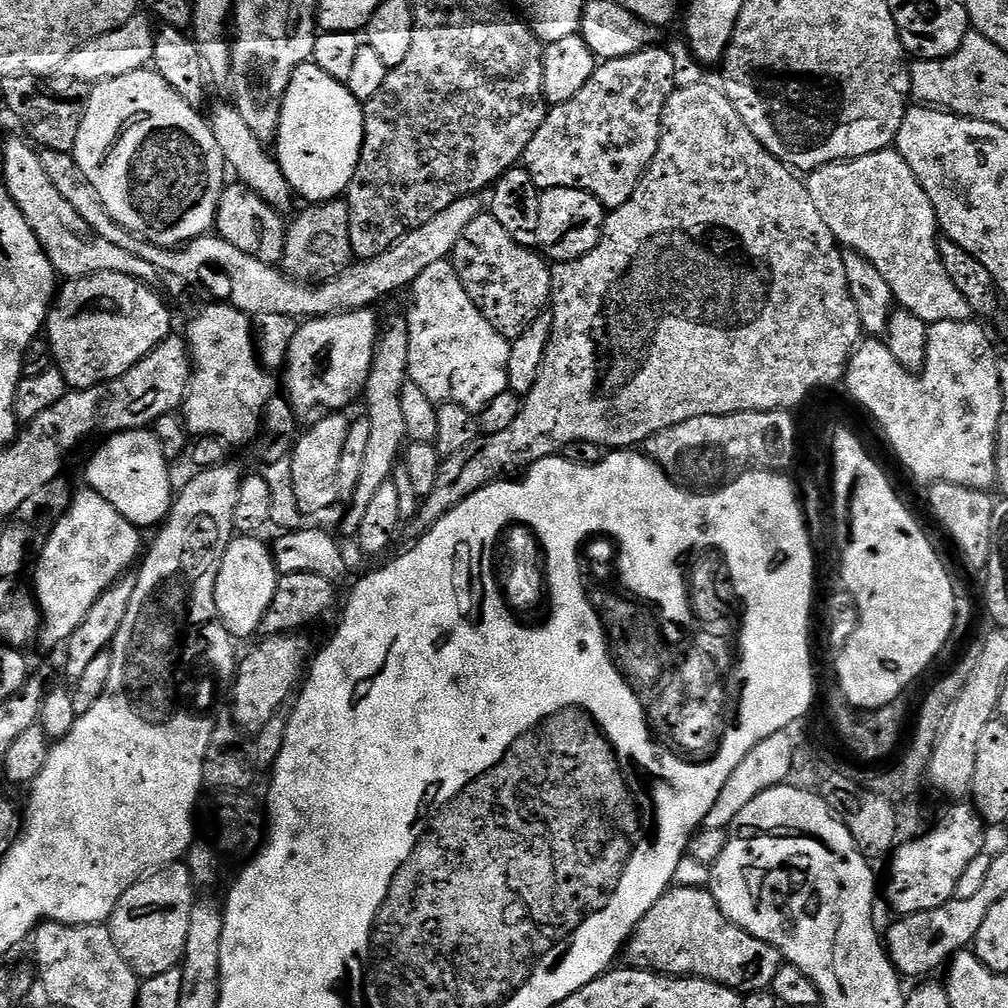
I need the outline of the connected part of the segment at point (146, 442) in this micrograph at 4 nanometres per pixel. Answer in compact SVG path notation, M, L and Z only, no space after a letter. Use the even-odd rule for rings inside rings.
M133 430L109 435L101 444L104 445L88 460L87 487L102 494L136 528L147 530L163 525L172 509L174 487L168 473L170 463L158 438L148 430Z

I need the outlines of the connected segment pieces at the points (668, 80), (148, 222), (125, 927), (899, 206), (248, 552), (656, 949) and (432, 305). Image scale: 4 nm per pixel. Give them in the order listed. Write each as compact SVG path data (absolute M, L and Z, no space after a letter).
M653 46L642 50L638 54L630 54L626 58L614 58L597 63L594 74L590 74L590 82L586 82L586 86L582 86L582 90L578 90L578 94L574 94L574 98L570 98L570 102L562 102L549 107L548 116L542 122L542 126L538 126L538 134L534 134L534 138L530 138L530 146L526 146L522 161L522 167L528 171L530 178L534 178L534 182L539 188L542 190L545 188L586 190L590 194L594 194L594 198L598 198L598 202L602 202L605 209L608 210L622 206L628 201L630 194L634 194L638 182L644 177L644 171L648 169L654 154L658 150L662 110L666 106L673 88L677 87L678 84L678 80L676 80L676 60L666 49L660 47Z
M151 67L139 68L130 74L122 74L122 78L101 80L100 83L91 85L89 92L92 93L89 94L88 100L86 99L84 104L82 126L78 126L78 142L74 142L74 150L71 154L78 162L84 177L88 179L88 184L98 194L102 206L106 206L110 218L114 218L114 222L118 222L120 226L130 230L135 236L141 236L143 240L148 240L150 243L157 244L163 248L179 248L180 245L188 244L194 238L209 235L215 229L220 195L223 194L226 187L224 155L222 150L218 150L218 142L214 142L211 123L205 117L203 120L188 105L191 103L181 93L175 92L166 82L166 78L162 78L159 72Z
M184 862L156 869L122 894L112 912L110 927L118 954L126 958L137 976L166 974L166 970L180 967L186 950L186 933L190 931L190 914L198 903L196 895L198 889Z
M895 150L814 168L806 183L822 222L830 226L836 241L878 266L878 274L886 278L903 311L922 318L929 326L973 319L966 298L942 266L934 206L914 178L914 170Z
M256 534L237 535L226 546L226 554L222 554L222 566L218 570L218 578L214 586L214 602L218 606L218 614L226 626L226 630L237 641L260 632L260 623L270 610L270 602L274 598L274 590L278 573L272 557L271 547L260 541Z
M669 887L650 910L638 922L626 945L627 963L633 968L642 968L646 972L659 972L661 976L695 976L697 980L709 980L721 984L735 992L763 992L771 989L774 974L778 974L782 963L779 950L772 944L754 938L746 930L742 930L718 906L708 888Z
M451 259L433 262L412 283L412 309L406 312L410 334L408 378L435 404L462 406L478 414L498 394L509 391L511 343L474 306Z

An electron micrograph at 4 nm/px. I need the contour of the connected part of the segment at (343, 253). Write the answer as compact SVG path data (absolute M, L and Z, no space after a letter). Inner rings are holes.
M343 199L325 200L322 204L309 203L305 212L295 213L296 221L287 225L286 250L282 261L282 271L285 276L302 284L325 284L330 278L338 278L342 270L354 263L352 247L350 246L350 214L347 203Z

